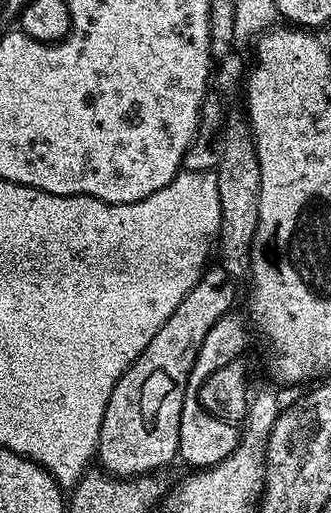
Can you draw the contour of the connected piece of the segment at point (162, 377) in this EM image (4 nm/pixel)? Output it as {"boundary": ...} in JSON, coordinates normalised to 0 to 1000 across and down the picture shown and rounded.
{"boundary":[[[656,520],[622,522],[619,532],[601,544],[601,552],[589,559],[577,559],[577,567],[565,567],[565,575],[553,575],[553,591],[541,591],[541,598],[529,598],[529,606],[517,606],[517,622],[505,622],[505,630],[492,630],[492,637],[480,637],[480,645],[468,645],[468,661],[456,661],[456,669],[444,669],[444,676],[432,676],[432,684],[420,692],[420,700],[408,700],[408,708],[396,708],[396,715],[360,739],[360,747],[347,747],[347,762],[335,762],[335,778],[323,786],[323,801],[311,801],[311,832],[299,832],[299,864],[293,865],[290,897],[305,899],[302,912],[314,920],[372,932],[435,930],[441,926],[471,924],[474,914],[486,914],[495,906],[511,906],[526,897],[538,897],[541,885],[541,809],[553,809],[553,778],[565,770],[565,747],[577,739],[577,723],[589,715],[589,708],[610,702],[607,678],[616,676],[619,665],[637,659],[637,637],[650,637],[650,630],[662,630],[662,622],[674,622],[707,600],[704,585],[716,579],[716,563],[710,544],[677,522]]]}

